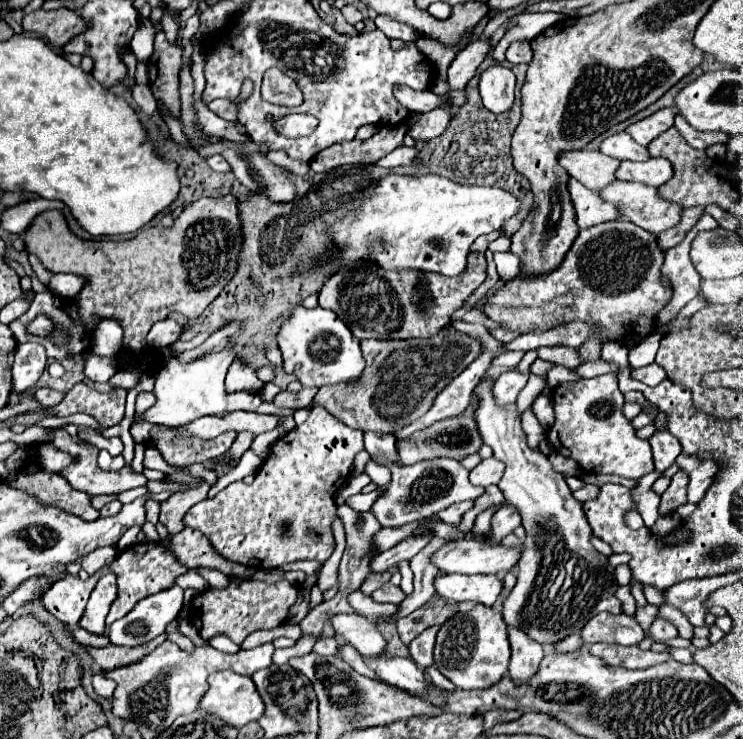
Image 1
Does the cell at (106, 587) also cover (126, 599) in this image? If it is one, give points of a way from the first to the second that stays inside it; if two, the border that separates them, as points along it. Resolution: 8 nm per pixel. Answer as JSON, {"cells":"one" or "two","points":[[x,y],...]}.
{"cells":"two","points":[[103,572],[112,572],[117,577],[117,597],[114,599],[105,619],[107,631]]}

